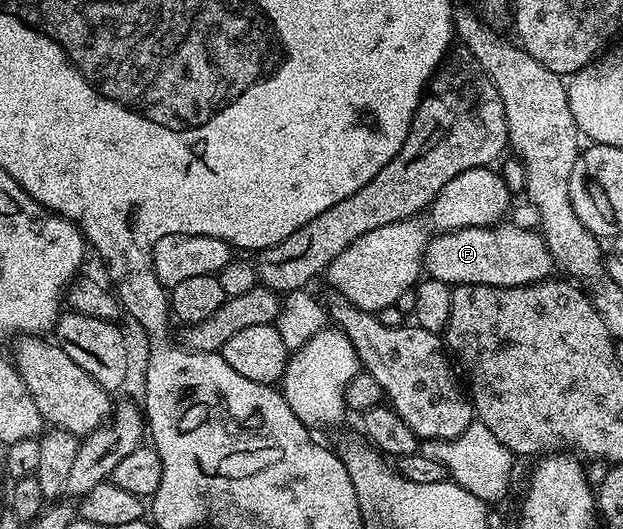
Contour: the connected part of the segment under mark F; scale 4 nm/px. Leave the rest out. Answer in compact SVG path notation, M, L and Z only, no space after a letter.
M501 222L490 228L459 228L453 232L433 235L424 249L423 271L433 280L441 280L449 286L457 284L477 284L478 286L498 286L517 288L523 284L536 284L553 275L554 261L539 231L527 232L516 224Z

